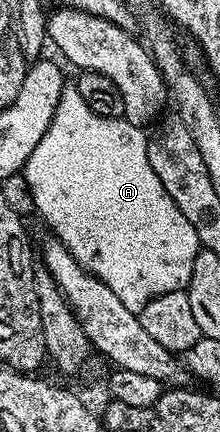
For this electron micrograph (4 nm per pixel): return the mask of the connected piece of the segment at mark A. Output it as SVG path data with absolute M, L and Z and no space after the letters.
M67 84L57 100L53 120L45 136L41 136L41 144L33 148L33 156L29 156L21 171L31 202L47 221L50 233L69 248L81 268L101 280L125 308L136 312L165 292L186 290L189 276L193 276L193 260L197 260L201 249L193 224L181 214L181 208L177 208L149 164L148 139L144 127L129 124L124 117L97 116L89 108L85 94Z

